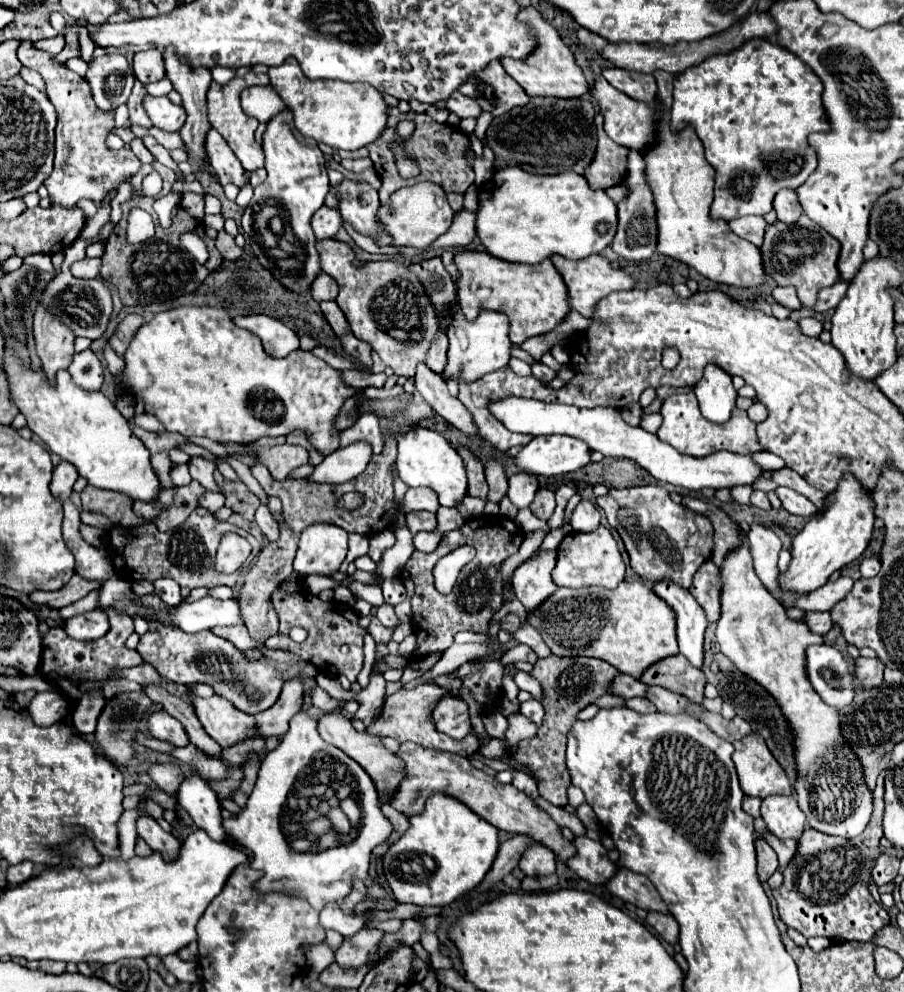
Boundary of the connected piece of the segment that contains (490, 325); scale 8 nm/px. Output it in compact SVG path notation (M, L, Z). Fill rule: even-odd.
M484 310L478 314L474 322L468 322L466 318L454 318L452 324L448 326L448 366L444 370L444 378L452 376L458 382L476 382L488 372L494 372L498 368L508 366L510 352L512 352L512 342L508 338L508 316L494 312L494 310Z

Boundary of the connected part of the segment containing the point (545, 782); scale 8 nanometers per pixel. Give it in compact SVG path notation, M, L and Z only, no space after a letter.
M550 654L548 658L538 658L534 668L530 670L530 676L534 676L544 688L542 706L546 710L546 716L544 716L544 724L538 728L538 734L532 740L518 742L518 748L510 758L512 760L516 758L516 762L526 764L538 776L540 796L556 806L568 804L566 788L570 786L570 774L564 758L566 734L576 722L576 714L582 708L592 704L596 698L608 694L610 680L616 674L618 672L608 662L598 658L586 658L586 656L568 658L568 656L554 656L554 654Z

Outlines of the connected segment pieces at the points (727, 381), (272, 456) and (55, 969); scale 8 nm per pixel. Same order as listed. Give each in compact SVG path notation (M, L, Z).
M706 366L700 382L694 386L694 394L704 418L718 424L728 422L738 396L728 372L720 370L720 366Z
M246 446L246 450L250 450L260 464L268 466L270 474L276 480L284 480L296 466L302 466L308 462L308 452L300 446L274 446L274 448L254 448L254 446Z
M40 960L40 962L28 962L26 968L30 970L44 970L48 974L62 974L66 972L66 964L64 962L54 962L54 960Z

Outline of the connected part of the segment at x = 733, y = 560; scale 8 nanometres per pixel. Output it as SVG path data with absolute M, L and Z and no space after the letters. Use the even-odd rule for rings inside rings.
M744 542L740 548L730 552L720 570L722 570L722 574L720 574L720 578L722 578L722 594L720 594L720 598L722 598L722 618L718 622L716 638L720 642L722 654L728 656L734 662L734 666L740 672L744 672L744 676L748 676L756 684L764 686L764 690L768 690L768 694L772 698L776 698L776 704L780 706L780 712L784 714L784 718L788 718L788 728L792 730L792 746L796 746L798 776L796 776L796 782L794 782L794 792L796 792L796 800L798 800L800 810L806 814L808 824L818 832L832 834L832 836L844 836L844 838L852 838L852 836L862 834L864 826L870 822L870 816L872 816L873 796L865 784L862 766L856 754L850 747L842 746L844 738L840 738L840 710L822 702L822 698L816 694L816 690L812 690L812 684L808 682L808 674L806 674L806 658L804 658L806 648L812 646L812 644L824 644L824 636L812 634L804 622L794 622L786 616L784 606L766 590L766 586L756 576L748 542ZM824 764L836 764L838 768L842 768L840 776L842 778L847 776L849 782L848 784L840 784L840 786L848 788L848 790L844 790L846 794L850 794L850 790L854 790L854 802L850 806L850 816L844 818L842 822L830 822L828 824L828 822L820 820L810 808L810 802L814 800L814 794L808 790L808 780L816 778L820 766L824 766Z

